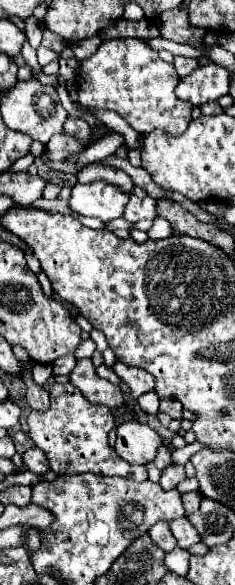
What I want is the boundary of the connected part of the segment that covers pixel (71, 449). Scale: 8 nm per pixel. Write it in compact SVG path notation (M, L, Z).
M70 382L55 383L50 388L50 408L44 412L32 410L28 414L28 428L30 428L28 436L46 454L50 470L58 476L96 472L106 476L132 478L136 482L148 480L146 466L128 464L108 444L108 432L114 428L114 418L110 414L110 408L88 402L82 392Z

